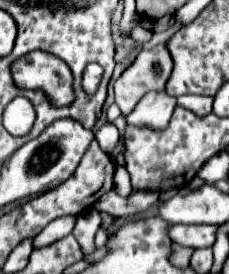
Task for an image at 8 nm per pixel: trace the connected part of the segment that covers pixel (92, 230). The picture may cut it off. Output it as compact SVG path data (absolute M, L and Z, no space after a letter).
M90 208L90 210L86 210L86 212L82 212L78 216L78 222L76 222L72 234L78 240L78 244L82 246L84 256L88 256L88 254L92 254L96 250L94 236L100 230L100 224L102 224L102 220L100 220L100 214L98 214L96 208Z

